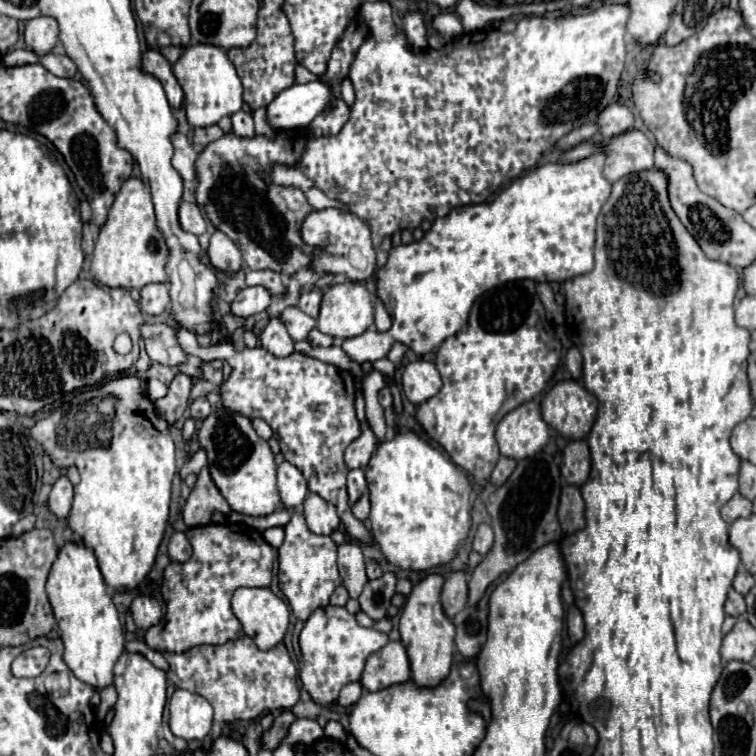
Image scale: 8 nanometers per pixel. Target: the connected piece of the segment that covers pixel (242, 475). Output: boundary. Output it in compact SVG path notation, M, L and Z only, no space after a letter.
M218 409L204 419L198 431L198 441L208 453L208 467L216 487L234 511L242 515L262 517L270 515L272 511L284 509L276 487L274 455L268 447L268 441L256 435L248 417L228 409Z

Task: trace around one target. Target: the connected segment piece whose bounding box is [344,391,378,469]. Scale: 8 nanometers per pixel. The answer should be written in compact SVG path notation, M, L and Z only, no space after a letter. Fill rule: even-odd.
M358 391L356 393L356 417L360 421L360 437L354 439L346 451L344 451L344 463L348 469L362 469L368 465L374 449L376 449L376 435L372 433L368 421L366 421L366 413L364 413L364 395Z

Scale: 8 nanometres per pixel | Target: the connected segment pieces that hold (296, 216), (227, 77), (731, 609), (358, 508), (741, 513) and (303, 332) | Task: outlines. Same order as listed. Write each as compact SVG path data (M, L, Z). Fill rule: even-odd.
M304 129L286 131L286 137L276 137L274 141L262 135L244 139L236 137L234 133L226 133L218 141L204 147L196 161L196 201L200 209L206 211L214 227L236 241L250 269L272 269L292 277L294 273L308 269L312 263L312 249L302 241L300 225L314 209L308 205L308 201L304 201L304 193L300 189L268 183L268 167L274 163L296 165L304 145Z
M214 45L186 47L178 63L172 67L178 83L184 89L186 117L192 127L216 125L224 115L234 115L242 109L242 81L236 75L236 67L226 57L226 51Z
M734 589L728 591L728 599L726 599L726 605L724 605L724 611L726 615L732 615L732 617L742 617L746 613L746 603L744 603L744 597L740 593L736 593Z
M364 493L364 497L360 497L360 501L356 501L356 503L354 503L352 513L354 513L354 517L356 517L356 519L366 521L366 517L368 517L368 513L370 513L370 501L368 501L368 493Z
M736 493L724 507L722 507L722 517L724 521L730 525L732 521L740 519L740 517L748 517L752 515L752 501L748 501L746 497L742 497L740 493Z
M286 307L280 313L280 321L284 321L284 325L294 341L304 341L316 325L316 321L310 315L302 313L298 307Z

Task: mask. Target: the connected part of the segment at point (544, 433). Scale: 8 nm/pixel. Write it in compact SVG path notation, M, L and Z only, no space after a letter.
M540 399L522 403L496 427L496 441L504 457L516 461L538 453L550 439L550 429L540 415Z

